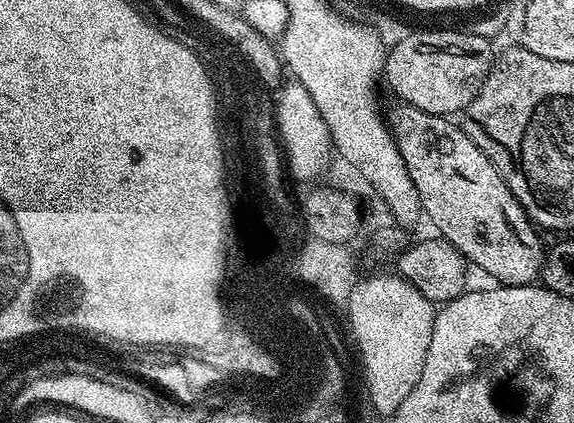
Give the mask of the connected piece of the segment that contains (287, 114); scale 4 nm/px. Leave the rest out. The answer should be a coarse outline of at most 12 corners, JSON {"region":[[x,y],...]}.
{"region":[[296,81],[273,104],[284,163],[319,180],[332,156],[330,130]]}

